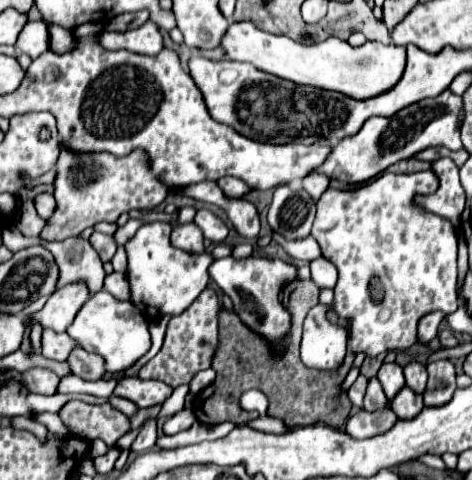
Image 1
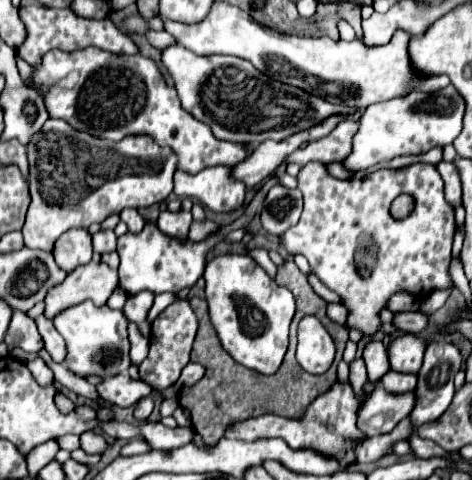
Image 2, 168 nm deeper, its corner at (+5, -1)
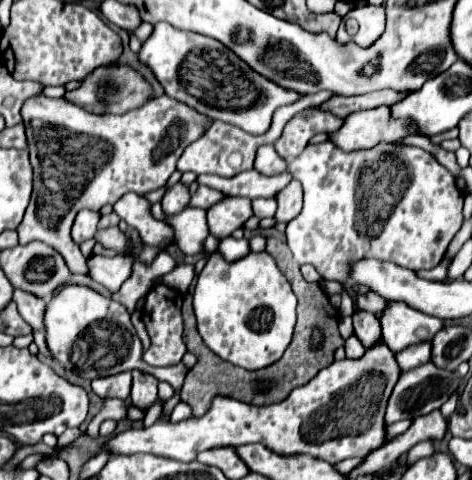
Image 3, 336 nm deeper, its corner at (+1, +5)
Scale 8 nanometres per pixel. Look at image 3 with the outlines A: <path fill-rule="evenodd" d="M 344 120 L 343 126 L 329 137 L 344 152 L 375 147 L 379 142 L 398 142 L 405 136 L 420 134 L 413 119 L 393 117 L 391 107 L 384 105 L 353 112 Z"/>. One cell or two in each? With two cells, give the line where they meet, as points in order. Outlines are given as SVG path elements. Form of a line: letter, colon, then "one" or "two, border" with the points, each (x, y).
A: one

